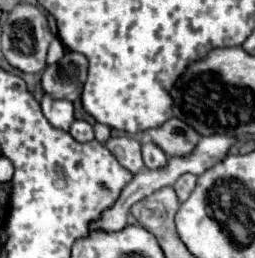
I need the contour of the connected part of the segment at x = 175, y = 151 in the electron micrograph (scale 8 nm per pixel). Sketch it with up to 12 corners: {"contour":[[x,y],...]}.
{"contour":[[178,117],[148,131],[170,157],[190,155],[200,133]]}

